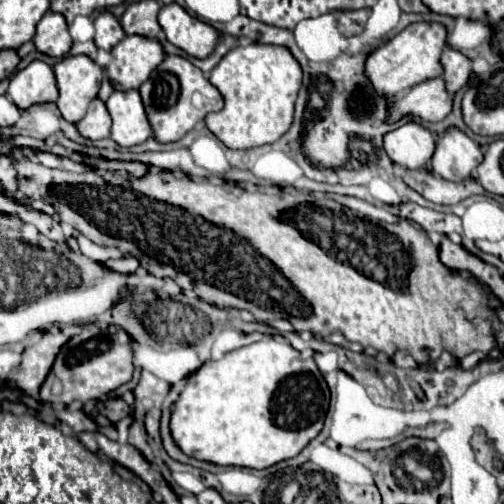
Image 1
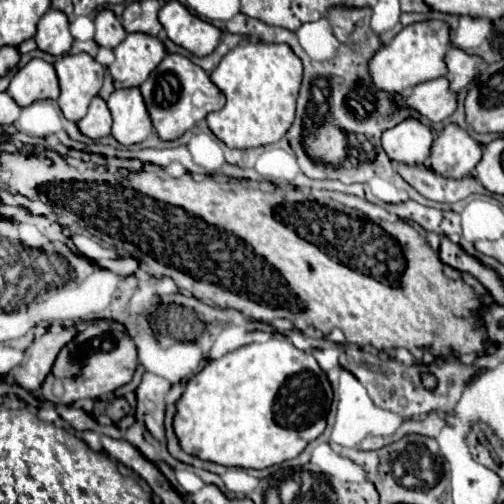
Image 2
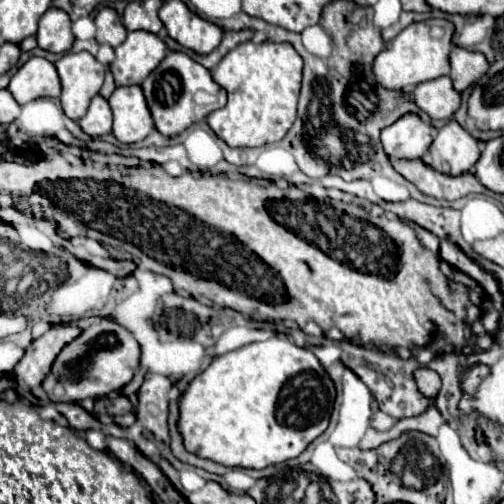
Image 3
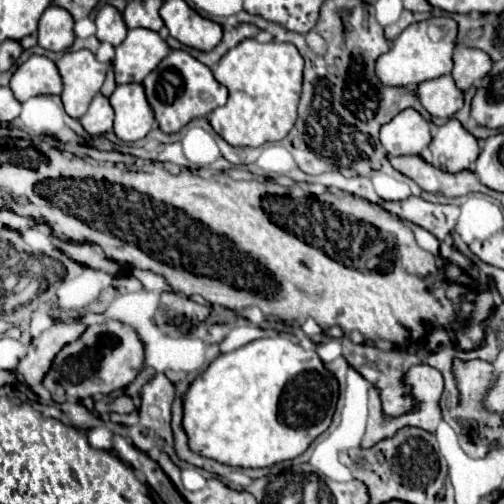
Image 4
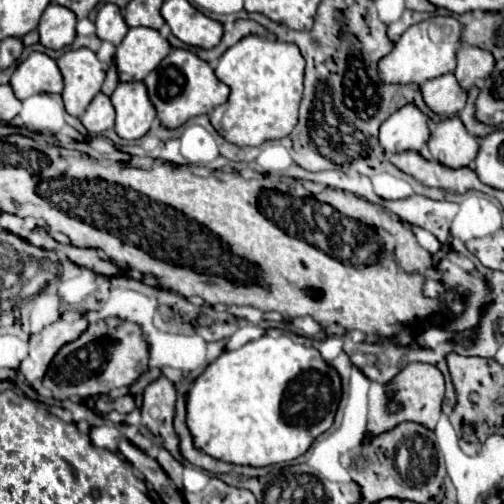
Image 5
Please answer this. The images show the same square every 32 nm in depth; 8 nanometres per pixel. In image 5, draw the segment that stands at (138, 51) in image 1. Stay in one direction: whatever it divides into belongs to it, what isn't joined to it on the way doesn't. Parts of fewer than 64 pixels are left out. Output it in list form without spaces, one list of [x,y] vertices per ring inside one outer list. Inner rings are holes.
[[[130,28],[122,44],[116,48],[116,70],[120,82],[140,82],[150,74],[172,46],[152,28]]]

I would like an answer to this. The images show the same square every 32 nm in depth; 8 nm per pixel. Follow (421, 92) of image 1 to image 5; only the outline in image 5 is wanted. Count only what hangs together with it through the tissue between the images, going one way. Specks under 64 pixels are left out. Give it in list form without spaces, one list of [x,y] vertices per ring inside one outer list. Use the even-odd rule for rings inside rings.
[[[444,74],[432,78],[420,86],[424,104],[442,118],[454,116],[466,104],[466,90],[462,90],[454,78],[454,74]]]

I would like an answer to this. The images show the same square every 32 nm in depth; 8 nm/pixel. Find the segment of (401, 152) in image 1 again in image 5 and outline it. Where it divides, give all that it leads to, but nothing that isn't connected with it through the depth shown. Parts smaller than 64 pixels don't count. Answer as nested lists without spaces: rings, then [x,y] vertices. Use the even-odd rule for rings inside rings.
[[[412,104],[394,112],[380,126],[380,144],[390,154],[420,152],[430,140],[428,118]]]

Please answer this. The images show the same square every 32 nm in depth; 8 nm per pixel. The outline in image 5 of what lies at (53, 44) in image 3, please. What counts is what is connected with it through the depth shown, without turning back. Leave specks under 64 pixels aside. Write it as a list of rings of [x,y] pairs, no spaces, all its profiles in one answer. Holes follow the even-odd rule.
[[[52,2],[40,18],[38,26],[40,44],[52,50],[64,50],[76,38],[74,26],[76,26],[76,16],[68,8]]]

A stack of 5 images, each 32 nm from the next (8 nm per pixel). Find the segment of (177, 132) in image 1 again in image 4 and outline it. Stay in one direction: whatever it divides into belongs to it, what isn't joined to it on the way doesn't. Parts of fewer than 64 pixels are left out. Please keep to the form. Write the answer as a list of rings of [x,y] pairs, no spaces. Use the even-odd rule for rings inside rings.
[[[172,50],[158,64],[158,68],[152,70],[144,78],[142,86],[146,90],[146,98],[148,98],[148,104],[154,112],[154,118],[164,134],[176,134],[188,122],[208,116],[210,110],[224,106],[226,96],[228,96],[226,88],[214,80],[210,68],[204,66],[202,62],[198,62],[196,58],[192,58],[184,50]]]

